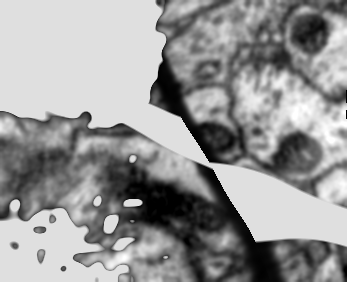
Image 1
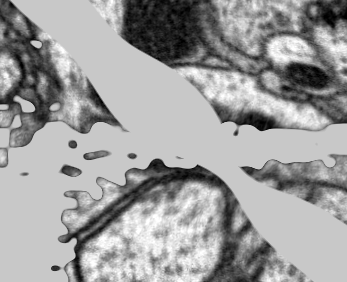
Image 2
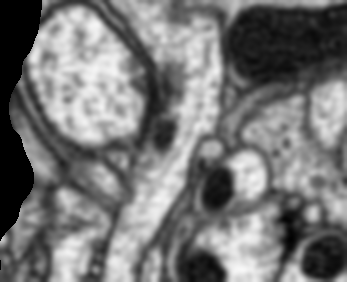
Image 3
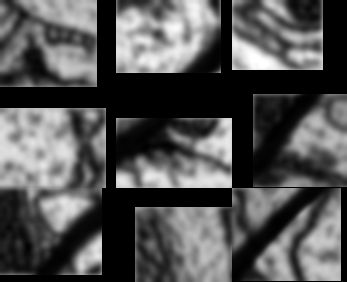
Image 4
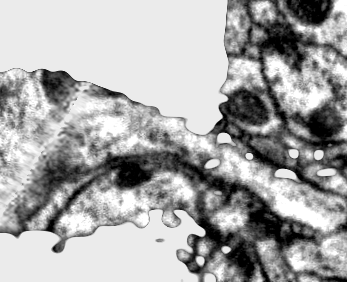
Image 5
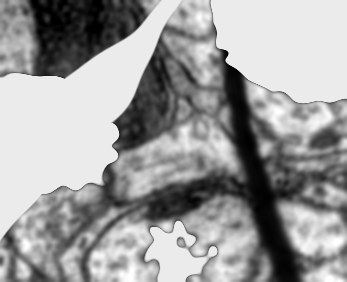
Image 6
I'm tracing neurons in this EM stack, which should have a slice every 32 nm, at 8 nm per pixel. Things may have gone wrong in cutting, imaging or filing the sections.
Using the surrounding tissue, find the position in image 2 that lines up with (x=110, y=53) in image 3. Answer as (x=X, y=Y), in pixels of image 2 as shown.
(x=134, y=225)

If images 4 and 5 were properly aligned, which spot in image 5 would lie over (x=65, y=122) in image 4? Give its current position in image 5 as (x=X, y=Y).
(x=185, y=201)

